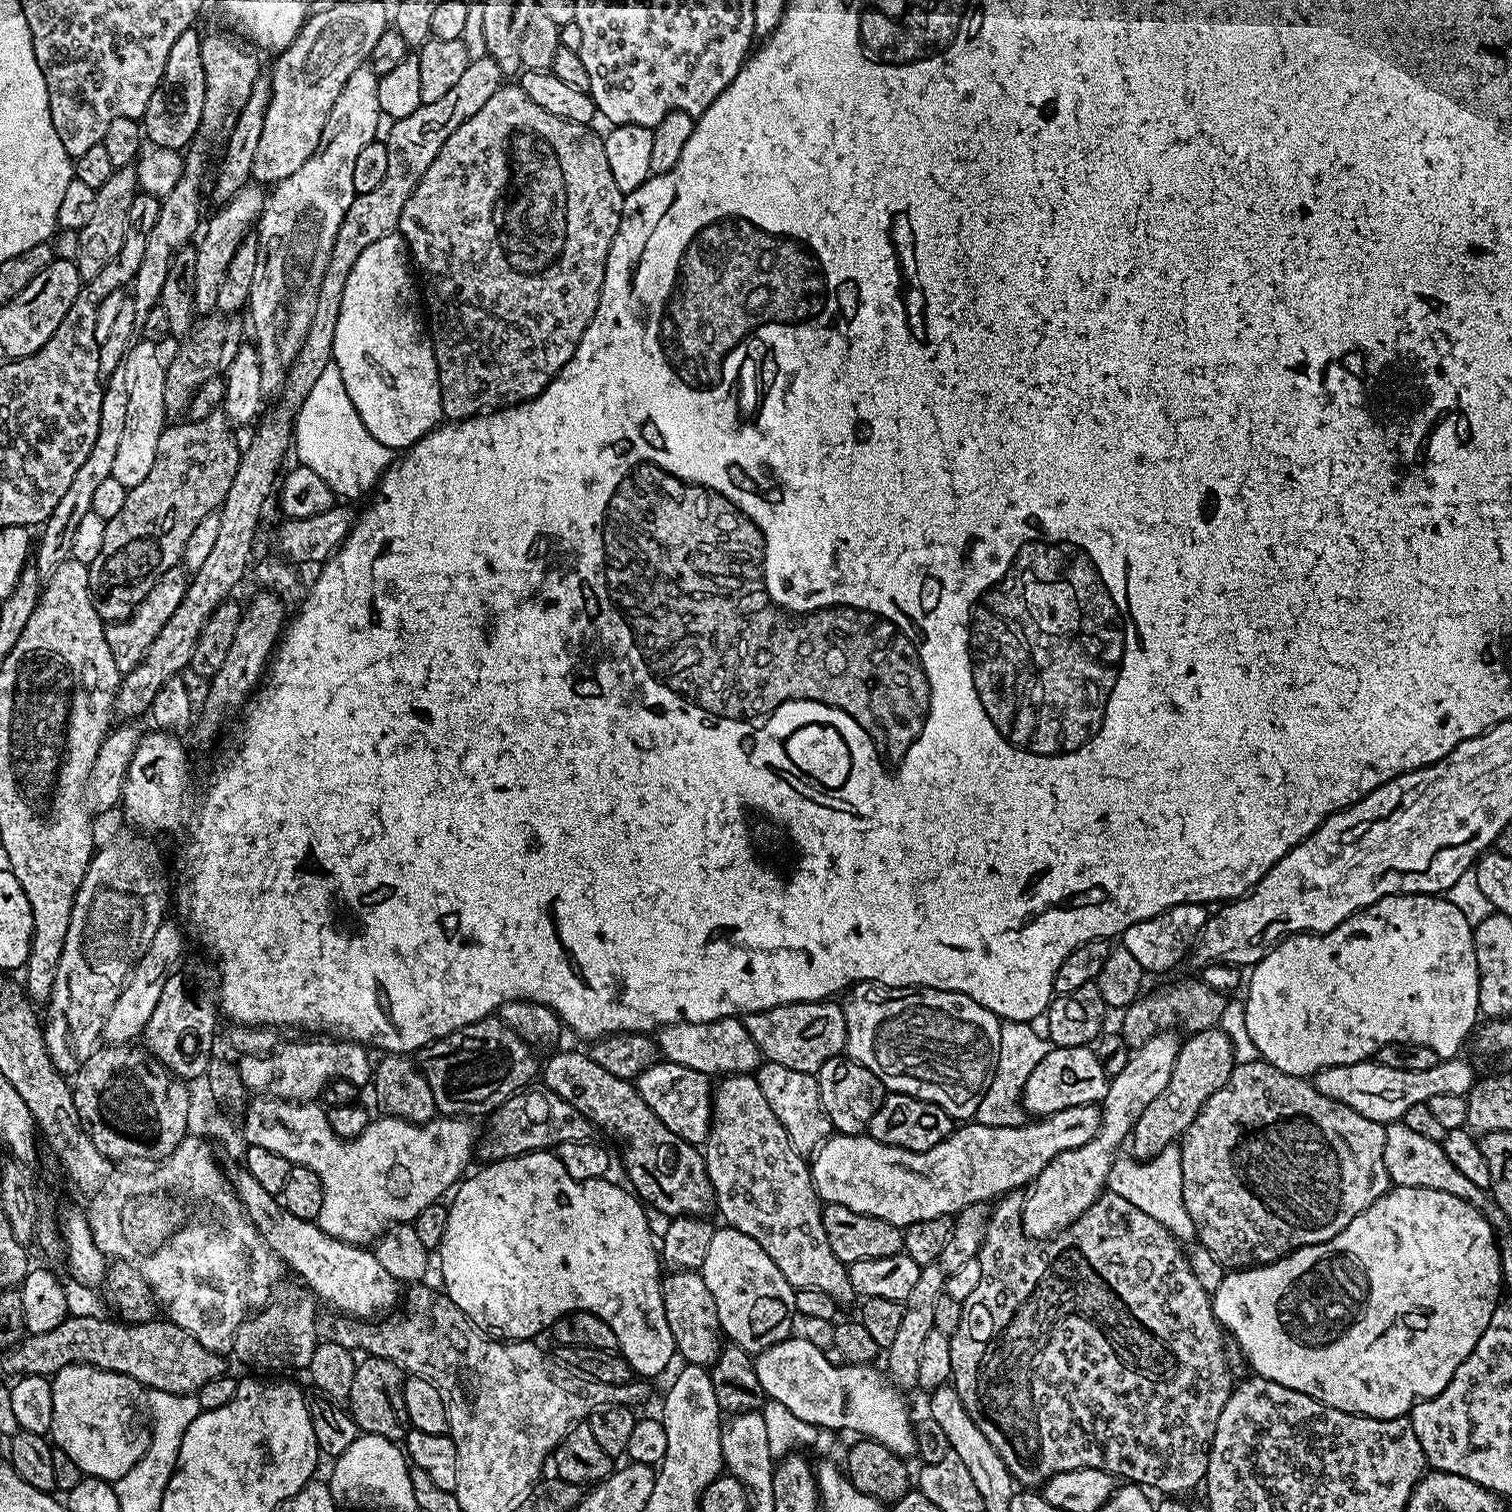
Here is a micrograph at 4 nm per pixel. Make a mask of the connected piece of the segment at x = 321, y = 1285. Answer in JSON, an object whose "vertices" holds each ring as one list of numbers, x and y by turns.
{"vertices":[[237,1166,230,1172,230,1183,266,1248,278,1259,285,1260,305,1280,303,1283,312,1295,323,1303,325,1300,332,1310,345,1316,355,1316,361,1322,372,1322,401,1303,401,1285,386,1274,375,1251,334,1238,326,1234,319,1223,294,1218,294,1214,290,1214,290,1210,286,1210,273,1193,262,1190,261,1184,243,1166]]}

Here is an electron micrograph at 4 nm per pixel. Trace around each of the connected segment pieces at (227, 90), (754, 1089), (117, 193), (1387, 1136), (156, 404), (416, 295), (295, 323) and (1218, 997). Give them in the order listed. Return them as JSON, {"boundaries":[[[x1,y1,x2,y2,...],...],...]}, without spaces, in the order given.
{"boundaries":[[[231,31,228,32,212,32,209,36,205,35,200,41,202,70,206,70,206,99,202,101,202,122,198,133,201,141,203,139,212,140,218,135,221,137,232,127,236,116,246,106,246,100,250,98,250,90,254,90,254,82,258,82,258,78,262,74,260,60,256,57,258,55,257,49,239,35,233,34]],[[725,1075,720,1081,712,1093,712,1125,708,1128,702,1151,706,1174,710,1174,710,1182,716,1191,716,1208,724,1215,723,1223,742,1230,742,1234,750,1234,750,1238,774,1258,774,1266,782,1270,792,1288,822,1290,822,1294,830,1294,837,1305,850,1303,854,1293,848,1265,841,1262,834,1250,830,1250,830,1242,826,1242,824,1210,812,1183,809,1161,790,1142,786,1130,782,1130,782,1122,774,1118,774,1110,766,1103,755,1075]],[[135,167,113,168,108,181,96,189,94,202,94,218,80,228,78,242,78,258,74,261,81,281,87,282,102,274,102,266,114,262,118,258,118,250,122,250,122,242,126,242,126,230,130,222,130,206,134,202,140,187]],[[1403,1122,1385,1124,1382,1158,1386,1166,1386,1174,1393,1185,1402,1188,1406,1186,1429,1188,1442,1190,1446,1194,1454,1194,1473,1204,1490,1221,1493,1228,1503,1230,1504,1227,1509,1227,1510,1222,1506,1214,1502,1214,1502,1210,1496,1205,1491,1195,1485,1189,1474,1186,1474,1182,1470,1182,1470,1178,1466,1178,1466,1174,1462,1174,1462,1170,1458,1170,1458,1166,1454,1166,1450,1158,1446,1158,1441,1141,1425,1138,1423,1134,1410,1130,1410,1126,1406,1126]],[[141,339,133,343,124,357,123,367,132,371,132,385,128,388,128,405,123,405,124,429,122,442,118,442,118,455,114,457,112,475,128,489,138,486,146,474,150,474,150,466,154,466,154,458,158,450,158,438,166,427,164,414,164,391,166,390,165,361,160,361,156,353,157,345,153,341]],[[393,234,386,238,378,238,378,242,370,242,370,246,366,246,366,250,358,254,358,262,354,262,354,270,350,270,350,278,346,278,346,290,342,290,342,310,338,314,338,327,334,330,332,358,338,370,342,370,342,382,346,382,346,394,350,394,350,402,354,402,354,410,358,410,358,418,362,418,366,430,370,430,370,434,374,434,374,438,378,438,382,446,393,450,407,450,441,423,442,398,440,397,436,355,432,349,425,317,422,315,422,296,418,291,418,280,414,275,413,265,410,263,408,244,403,236]],[[365,66,354,70,338,94,330,118,322,130,320,147,306,162,302,170,294,170,290,178,282,178,271,189,264,201,264,213,258,221,258,266,254,269,254,286,250,286,250,298,246,312,252,315,252,328,256,331,254,347,260,359,262,370,262,390,265,394,276,394,284,387,290,366,306,342,306,330,310,330,310,321,314,318,314,306,318,303,318,286,322,286,322,274,326,274,326,262,330,262,330,250,334,250,334,238,338,238,338,226,350,210,357,192,354,190,354,162,358,153,372,140,377,139,382,121,378,106,378,82,380,77]],[[1199,977,1184,978,1170,984,1158,987,1150,994,1137,997,1130,1007,1123,1009,1124,1028,1122,1035,1126,1039,1129,1049,1135,1050,1145,1045,1149,1038,1159,1032,1161,1026,1168,1019,1176,1019,1186,1030,1187,1035,1200,1033,1219,1027,1224,1010,1229,1002,1229,997,1212,988,1208,983,1204,983]]]}

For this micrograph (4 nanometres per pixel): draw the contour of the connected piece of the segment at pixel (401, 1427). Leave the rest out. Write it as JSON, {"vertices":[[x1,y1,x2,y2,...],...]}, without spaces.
{"vertices":[[368,1356,361,1359,356,1365,354,1382,350,1382,350,1394,346,1401,346,1407,352,1413,354,1422,360,1427,361,1433,381,1435,382,1438,400,1442,407,1437,410,1431,408,1415,406,1414,406,1398,404,1397,405,1373,394,1362,383,1360,380,1356]]}

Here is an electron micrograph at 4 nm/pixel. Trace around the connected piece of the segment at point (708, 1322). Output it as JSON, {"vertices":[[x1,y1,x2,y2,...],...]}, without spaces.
{"vertices":[[699,1271,671,1273,672,1277,663,1281,664,1313,674,1334,676,1351,681,1361,690,1364,711,1366,718,1358,722,1347,722,1333,718,1322,718,1306,714,1306,714,1294,706,1290,706,1282]]}

